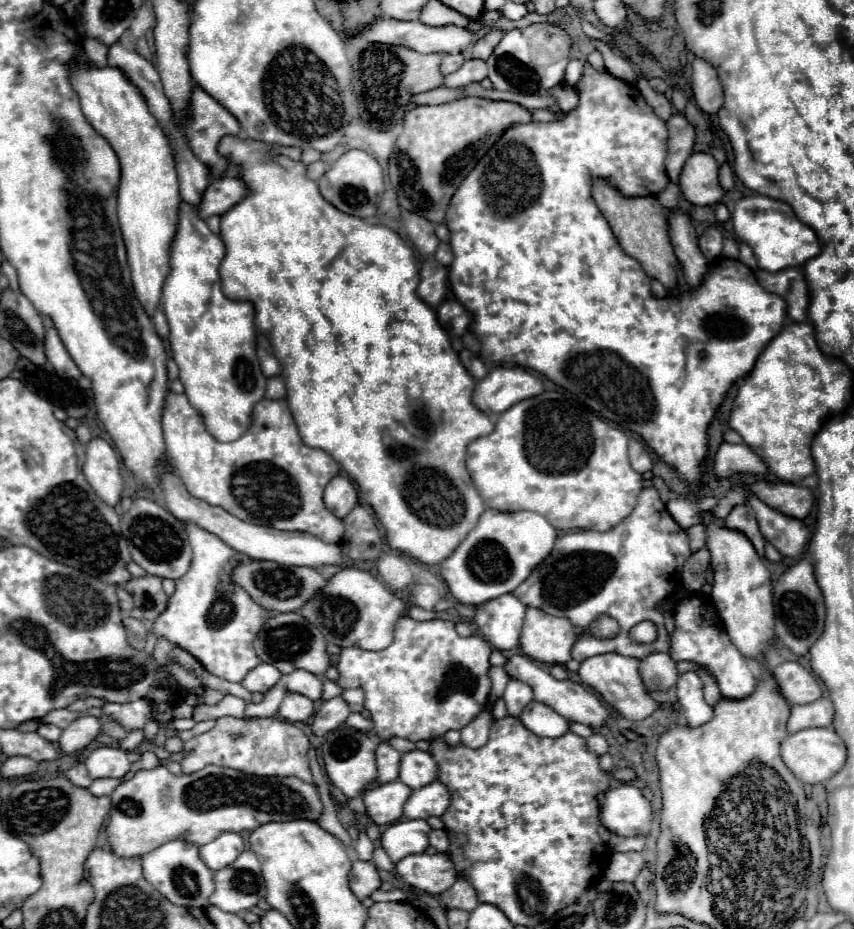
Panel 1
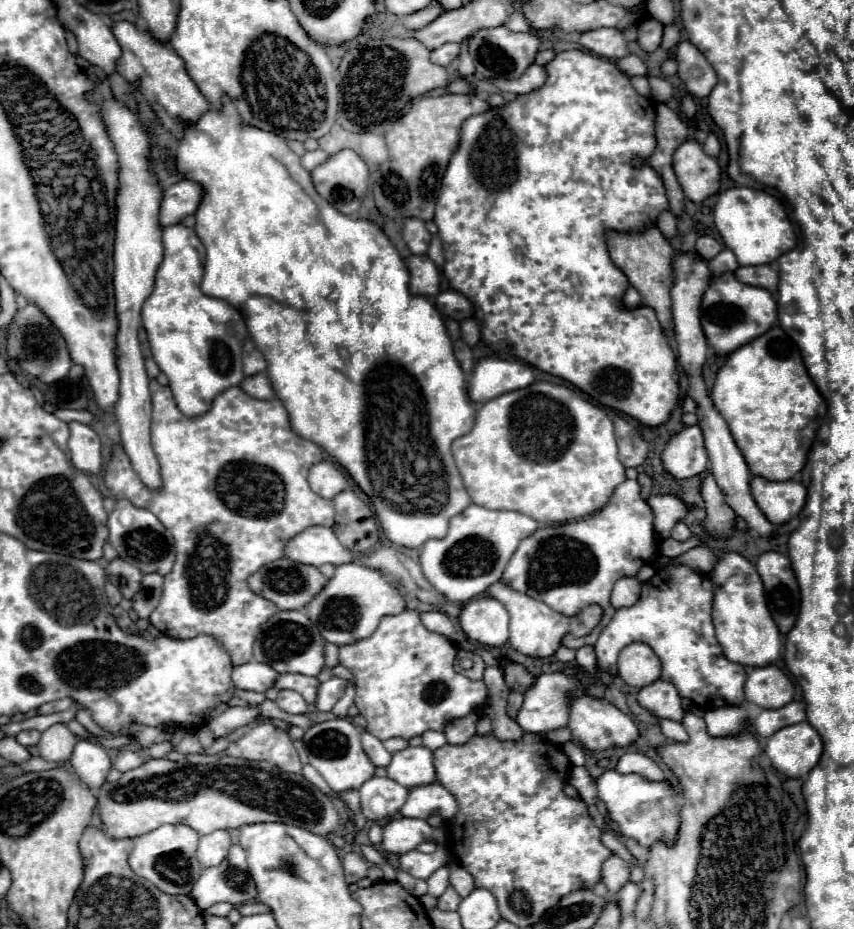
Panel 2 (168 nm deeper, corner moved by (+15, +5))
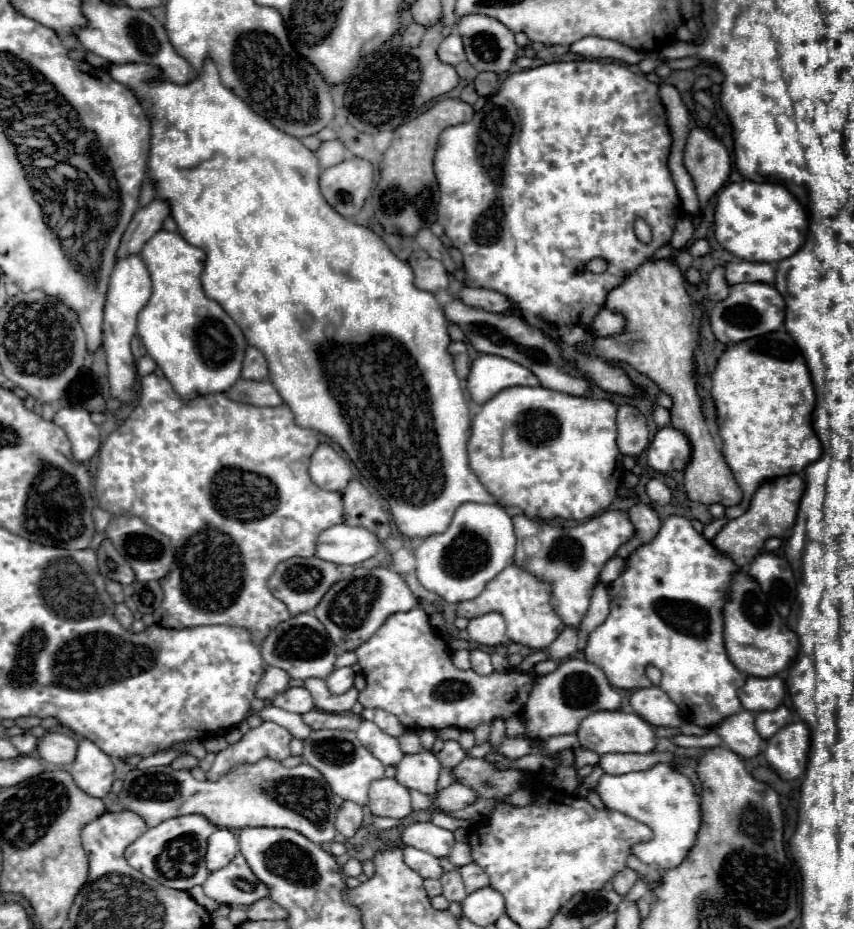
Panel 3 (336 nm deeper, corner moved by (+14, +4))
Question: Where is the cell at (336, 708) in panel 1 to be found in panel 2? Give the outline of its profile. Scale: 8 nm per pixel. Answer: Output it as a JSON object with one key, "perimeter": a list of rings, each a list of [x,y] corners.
{"perimeter":[[[333,676],[333,678],[327,680],[327,682],[323,682],[323,684],[319,686],[319,696],[317,696],[315,706],[317,706],[319,710],[325,710],[325,712],[331,710],[333,704],[343,696],[343,692],[345,692],[347,686],[349,686],[349,682],[343,680],[343,678],[337,678],[337,676]]]}

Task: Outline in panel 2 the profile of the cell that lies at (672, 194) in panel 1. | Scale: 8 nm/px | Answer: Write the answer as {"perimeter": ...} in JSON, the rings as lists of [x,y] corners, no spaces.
{"perimeter":[[[667,210],[659,216],[659,222],[657,222],[657,228],[661,230],[661,234],[665,234],[665,240],[671,240],[677,232],[677,224],[675,224],[675,216]]]}

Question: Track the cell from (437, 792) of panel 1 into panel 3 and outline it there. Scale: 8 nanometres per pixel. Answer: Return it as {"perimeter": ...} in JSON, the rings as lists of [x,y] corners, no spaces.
{"perimeter":[[[452,783],[450,787],[438,791],[434,797],[434,807],[442,813],[456,813],[460,809],[464,809],[466,805],[476,801],[476,795],[470,787],[462,785],[462,783]]]}

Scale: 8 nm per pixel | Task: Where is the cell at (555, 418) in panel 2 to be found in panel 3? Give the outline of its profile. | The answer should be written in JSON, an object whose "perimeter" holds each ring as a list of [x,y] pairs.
{"perimeter":[[[538,385],[538,387],[508,387],[506,391],[500,391],[494,399],[486,401],[480,407],[475,409],[470,407],[470,419],[472,419],[470,441],[468,441],[470,469],[476,473],[480,483],[486,487],[486,491],[500,505],[518,507],[530,519],[550,521],[550,519],[560,517],[560,519],[584,521],[584,519],[590,519],[594,515],[598,515],[600,511],[606,511],[608,505],[614,501],[618,485],[620,485],[620,477],[622,477],[622,453],[616,447],[616,407],[610,401],[596,401],[596,399],[590,399],[590,397],[576,397],[576,395],[546,389],[542,385]]]}

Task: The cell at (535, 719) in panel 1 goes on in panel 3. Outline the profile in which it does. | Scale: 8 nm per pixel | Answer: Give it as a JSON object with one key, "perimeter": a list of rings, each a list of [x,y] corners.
{"perimeter":[[[572,657],[566,663],[562,663],[554,673],[536,677],[532,693],[524,705],[524,711],[520,713],[520,719],[530,737],[548,739],[552,735],[574,733],[578,729],[578,723],[594,711],[600,709],[612,711],[618,707],[620,695],[612,689],[604,671],[600,667],[594,667],[586,659]]]}

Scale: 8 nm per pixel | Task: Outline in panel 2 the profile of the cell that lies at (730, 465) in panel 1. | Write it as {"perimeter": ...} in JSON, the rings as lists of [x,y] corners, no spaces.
{"perimeter":[[[685,426],[673,434],[661,452],[663,470],[675,478],[691,478],[707,470],[709,458],[703,446],[703,434],[699,426]]]}

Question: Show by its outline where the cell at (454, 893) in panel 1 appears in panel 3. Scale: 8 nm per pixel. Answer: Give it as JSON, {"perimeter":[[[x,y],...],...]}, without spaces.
{"perimeter":[[[470,863],[470,865],[464,865],[460,869],[460,875],[464,879],[464,885],[466,885],[466,893],[474,893],[482,887],[488,885],[488,875],[476,865],[476,863]]]}

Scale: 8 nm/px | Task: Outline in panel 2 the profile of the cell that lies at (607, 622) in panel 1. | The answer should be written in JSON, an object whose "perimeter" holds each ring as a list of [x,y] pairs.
{"perimeter":[[[495,582],[493,586],[489,586],[489,590],[485,590],[483,596],[489,598],[497,598],[505,610],[509,612],[509,644],[519,650],[525,656],[533,656],[533,658],[545,658],[545,656],[553,656],[555,650],[561,646],[561,638],[571,632],[575,636],[585,636],[589,634],[597,622],[601,620],[601,608],[599,606],[587,606],[579,616],[575,618],[567,618],[559,612],[555,612],[553,608],[545,606],[543,602],[537,602],[535,598],[529,598],[527,594],[521,594],[517,590],[513,590],[509,584],[505,582]]]}

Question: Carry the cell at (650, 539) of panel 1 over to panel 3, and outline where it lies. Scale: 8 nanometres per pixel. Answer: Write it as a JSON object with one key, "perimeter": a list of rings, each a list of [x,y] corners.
{"perimeter":[[[604,511],[570,529],[552,527],[546,521],[518,515],[514,517],[514,531],[518,539],[514,563],[538,581],[550,585],[550,605],[562,623],[574,629],[580,629],[580,623],[588,613],[600,571],[616,551],[636,535],[636,527],[626,511]]]}

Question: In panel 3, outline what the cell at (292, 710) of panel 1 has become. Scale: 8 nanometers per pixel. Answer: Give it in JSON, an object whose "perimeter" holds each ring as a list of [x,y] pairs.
{"perimeter":[[[290,687],[286,689],[284,693],[280,693],[276,699],[274,699],[274,705],[284,709],[284,711],[290,711],[290,713],[308,713],[314,709],[314,703],[312,703],[312,697],[310,693],[304,689],[304,687]]]}

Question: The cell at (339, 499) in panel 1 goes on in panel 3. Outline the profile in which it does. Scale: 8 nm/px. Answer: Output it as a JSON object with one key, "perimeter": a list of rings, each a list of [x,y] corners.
{"perimeter":[[[318,445],[310,459],[310,479],[324,491],[344,491],[352,479],[348,461],[330,445]]]}

